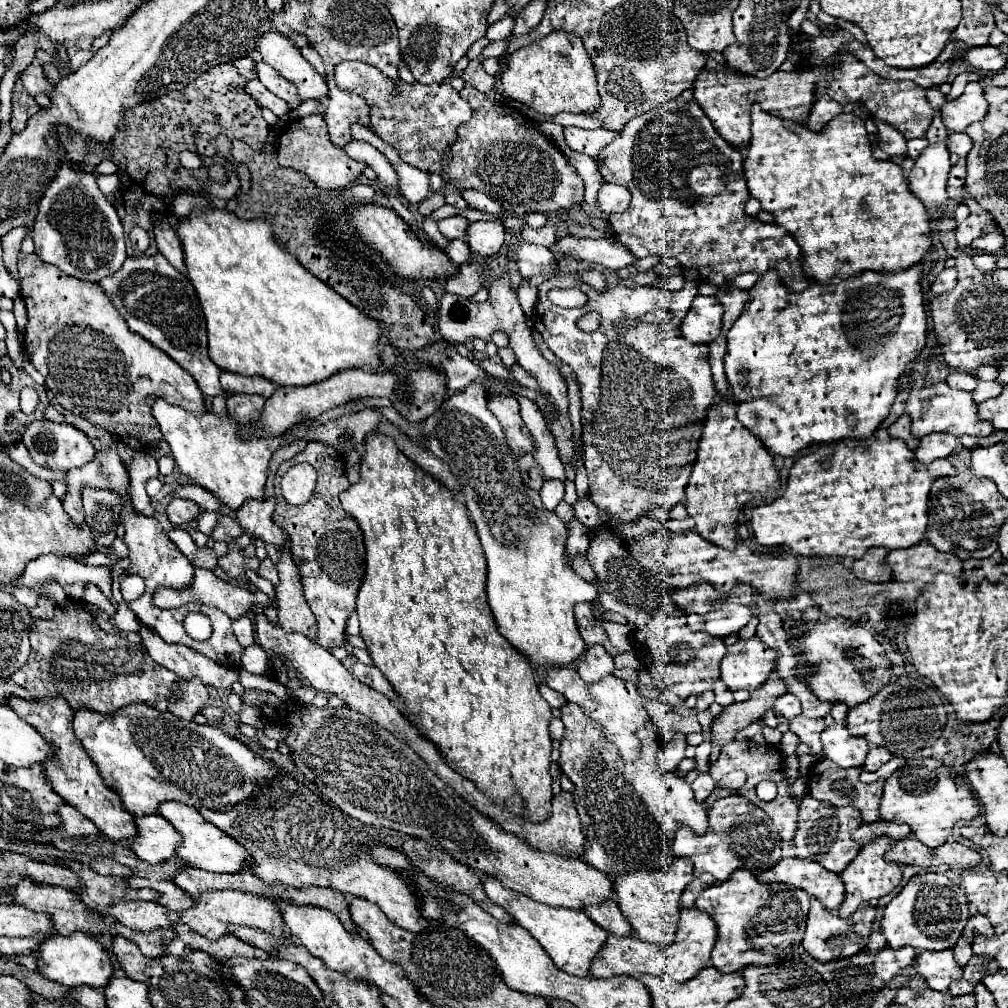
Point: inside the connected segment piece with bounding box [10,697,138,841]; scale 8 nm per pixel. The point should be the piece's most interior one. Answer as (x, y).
(74, 775)

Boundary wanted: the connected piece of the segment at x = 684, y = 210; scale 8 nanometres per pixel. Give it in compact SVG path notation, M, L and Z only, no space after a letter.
M676 97L630 119L620 131L620 137L606 145L596 157L596 165L604 181L618 183L632 195L630 207L624 213L608 217L614 239L636 257L674 257L682 267L702 271L704 281L716 287L732 281L740 273L752 271L764 275L764 271L774 269L778 271L782 285L790 287L788 291L804 291L804 287L808 287L806 281L792 281L792 273L796 277L804 277L800 267L800 247L796 241L780 225L760 223L744 213L748 187L744 183L742 163L744 153L728 145L716 133L710 119L694 99L686 101L684 97Z

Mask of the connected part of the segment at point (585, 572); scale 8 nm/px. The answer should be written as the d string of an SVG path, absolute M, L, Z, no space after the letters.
M580 555L580 557L576 557L574 559L574 571L582 577L582 579L586 579L586 581L596 581L596 575L594 575L594 571L592 571L592 567L588 565L588 561L586 561L586 557L584 555Z

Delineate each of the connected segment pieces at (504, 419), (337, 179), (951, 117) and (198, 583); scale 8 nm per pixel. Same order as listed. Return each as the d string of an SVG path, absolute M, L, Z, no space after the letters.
M490 395L488 409L498 417L504 437L508 439L508 447L512 447L512 455L516 455L516 459L534 451L532 435L524 427L518 399L514 395Z
M310 115L310 117L304 117L304 119L292 121L288 125L288 129L278 139L276 155L278 155L278 163L282 167L292 167L292 169L304 173L320 189L352 187L366 167L366 163L350 159L344 149L336 147L330 141L322 115Z
M968 83L966 91L958 99L942 105L940 117L946 125L946 129L964 131L970 123L980 121L986 113L988 113L988 101L984 97L982 85Z
M196 569L194 571L194 579L192 579L192 585L188 589L182 589L182 591L174 591L174 589L158 589L156 595L154 595L154 603L162 609L168 609L168 607L180 607L184 603L202 603L202 605L210 605L210 607L216 607L220 609L222 613L226 613L230 619L240 619L244 615L250 615L254 607L262 607L266 609L268 605L276 605L276 601L270 601L266 597L266 593L262 591L250 591L248 587L244 585L236 585L236 583L228 583L228 581L222 581L220 577L216 577L212 571L208 569Z

